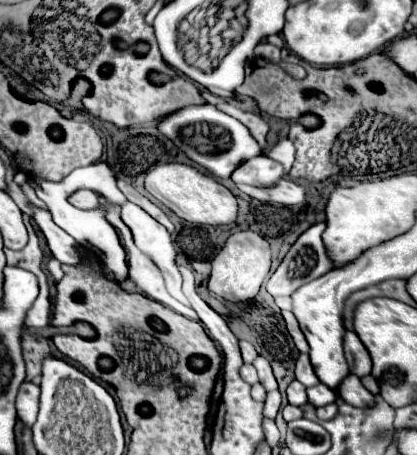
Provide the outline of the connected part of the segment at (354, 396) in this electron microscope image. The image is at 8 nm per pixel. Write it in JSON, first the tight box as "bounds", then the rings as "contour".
{"bounds":[337,374,373,408],"contour":[[[353,374],[343,378],[343,382],[337,388],[337,394],[351,406],[363,408],[363,406],[371,406],[373,404],[373,394],[363,390],[361,380],[357,376],[353,376]]]}

